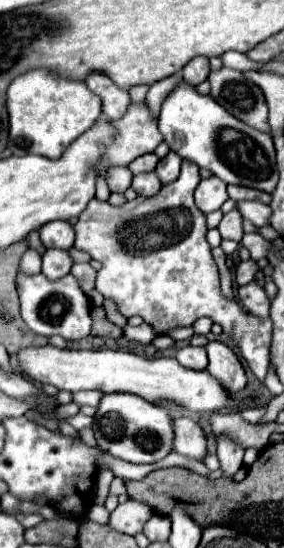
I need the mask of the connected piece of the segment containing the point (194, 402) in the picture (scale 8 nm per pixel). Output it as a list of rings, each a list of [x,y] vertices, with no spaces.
[[[52,345],[46,347],[28,347],[18,351],[18,361],[30,379],[38,383],[50,383],[56,389],[66,389],[70,393],[82,391],[82,389],[94,389],[102,393],[116,393],[116,391],[126,391],[126,393],[136,393],[144,397],[146,401],[158,405],[162,401],[176,403],[188,411],[198,411],[198,413],[212,413],[212,411],[242,411],[242,409],[258,409],[262,407],[258,397],[236,397],[230,395],[218,379],[208,375],[208,371],[194,371],[182,367],[176,359],[172,357],[144,357],[136,355],[132,351],[122,351],[122,349],[94,349],[94,351],[70,351],[70,349],[58,349]]]

